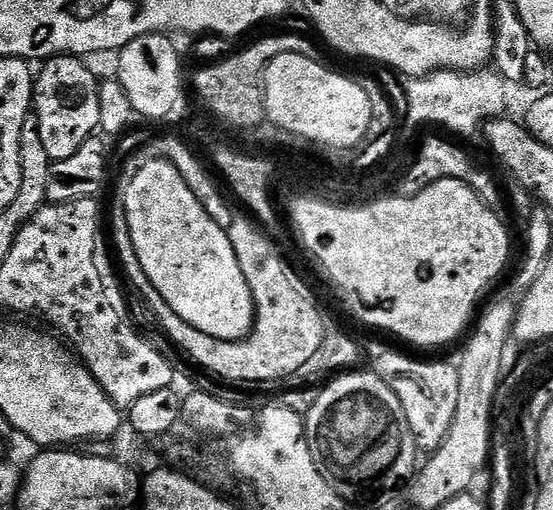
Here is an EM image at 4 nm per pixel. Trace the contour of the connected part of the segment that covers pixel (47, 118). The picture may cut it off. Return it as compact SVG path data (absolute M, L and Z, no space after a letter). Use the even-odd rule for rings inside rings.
M50 56L40 65L33 85L33 107L39 122L39 138L43 138L43 146L47 150L50 160L71 158L83 142L94 139L100 129L99 122L99 76L88 68L86 61L79 56Z

